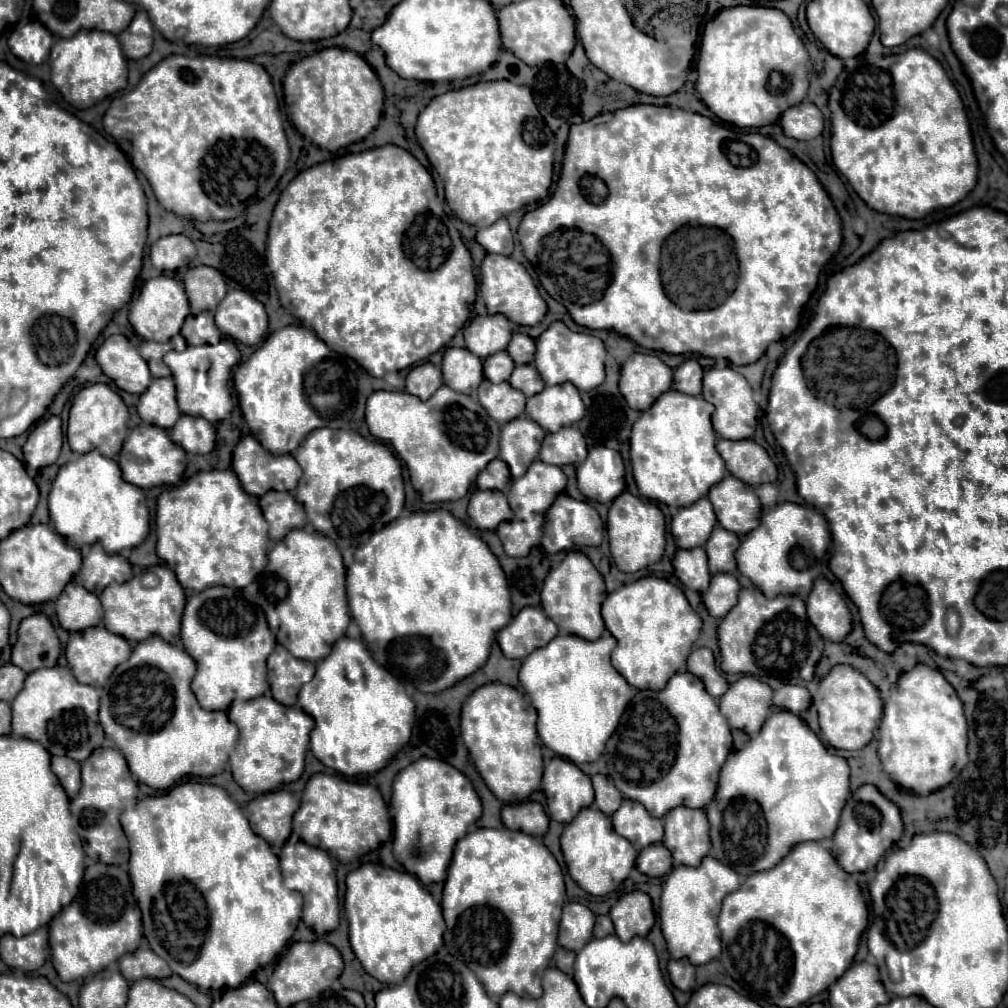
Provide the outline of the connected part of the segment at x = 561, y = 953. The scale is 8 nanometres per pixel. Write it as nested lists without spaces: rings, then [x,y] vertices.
[[[557,947],[553,961],[555,961],[555,967],[557,969],[565,971],[565,975],[573,975],[573,963],[575,963],[575,953],[573,951],[567,951],[563,947]]]

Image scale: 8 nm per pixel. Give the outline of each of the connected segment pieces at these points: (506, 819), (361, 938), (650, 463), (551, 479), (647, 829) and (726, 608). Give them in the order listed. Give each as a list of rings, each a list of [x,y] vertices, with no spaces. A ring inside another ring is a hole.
[[[535,801],[517,803],[517,805],[505,805],[501,811],[503,825],[511,831],[521,831],[531,837],[541,837],[547,833],[549,817],[543,811],[543,807]]]
[[[363,863],[347,875],[345,885],[349,943],[363,969],[377,981],[401,983],[413,965],[435,955],[443,945],[445,921],[441,907],[413,875],[379,863]]]
[[[669,389],[633,423],[631,467],[643,497],[671,507],[689,507],[725,477],[725,463],[715,451],[717,437],[711,427],[711,411],[713,405],[701,395],[691,397]]]
[[[535,459],[527,473],[511,483],[507,499],[515,513],[545,513],[553,499],[563,493],[565,483],[567,477],[561,467]]]
[[[625,799],[621,807],[611,815],[615,831],[629,839],[637,849],[661,843],[663,839],[663,821],[651,817],[645,807],[637,801]]]
[[[717,573],[711,577],[709,589],[703,593],[703,603],[711,617],[725,617],[737,603],[737,593],[741,585],[731,573]]]

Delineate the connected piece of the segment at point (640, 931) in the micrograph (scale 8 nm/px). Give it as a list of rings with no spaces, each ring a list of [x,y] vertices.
[[[633,891],[633,893],[623,895],[611,907],[609,917],[611,917],[611,921],[615,925],[615,933],[621,941],[629,941],[635,935],[645,937],[655,923],[651,899],[643,891]]]

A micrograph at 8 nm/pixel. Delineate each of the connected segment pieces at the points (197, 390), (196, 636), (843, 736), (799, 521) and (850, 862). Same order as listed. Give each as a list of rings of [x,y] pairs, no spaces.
[[[221,341],[219,345],[201,345],[201,347],[187,347],[183,353],[169,351],[165,355],[165,363],[169,365],[175,385],[177,385],[177,403],[183,413],[187,415],[201,415],[211,423],[223,421],[231,413],[231,395],[229,395],[229,377],[233,365],[239,361],[239,349],[235,343]]]
[[[211,587],[195,593],[185,605],[181,641],[197,663],[191,689],[203,709],[225,711],[235,697],[255,699],[265,693],[265,661],[275,649],[275,639],[271,637],[263,609],[249,603],[241,591]]]
[[[835,665],[819,683],[817,691],[817,713],[819,727],[825,741],[835,749],[863,749],[871,739],[873,731],[881,719],[883,705],[877,687],[859,671],[849,665]]]
[[[777,503],[775,507],[761,509],[759,525],[743,537],[735,555],[737,571],[751,579],[765,597],[783,593],[807,599],[829,543],[831,533],[827,521],[817,509],[797,503]]]
[[[863,785],[857,791],[853,791],[847,807],[843,809],[837,831],[833,835],[831,853],[847,873],[869,871],[879,863],[885,851],[889,851],[901,839],[901,835],[903,835],[903,821],[899,807],[885,795],[881,795],[877,787]]]

